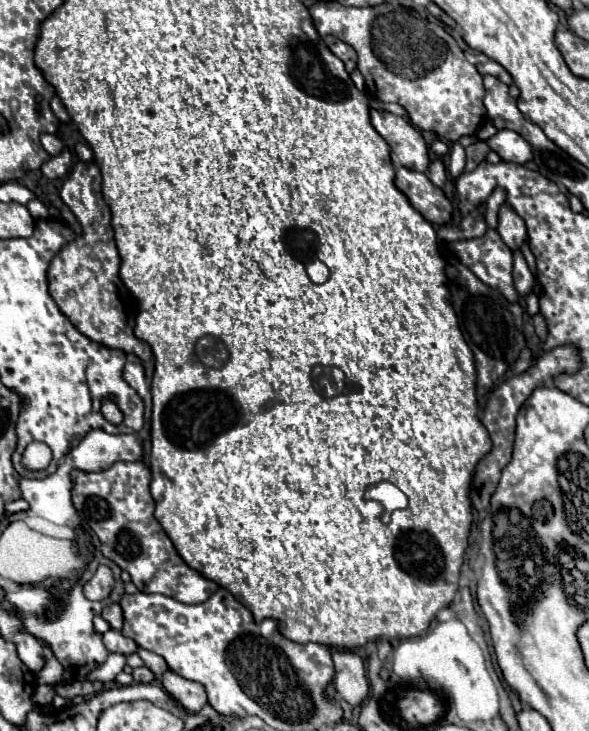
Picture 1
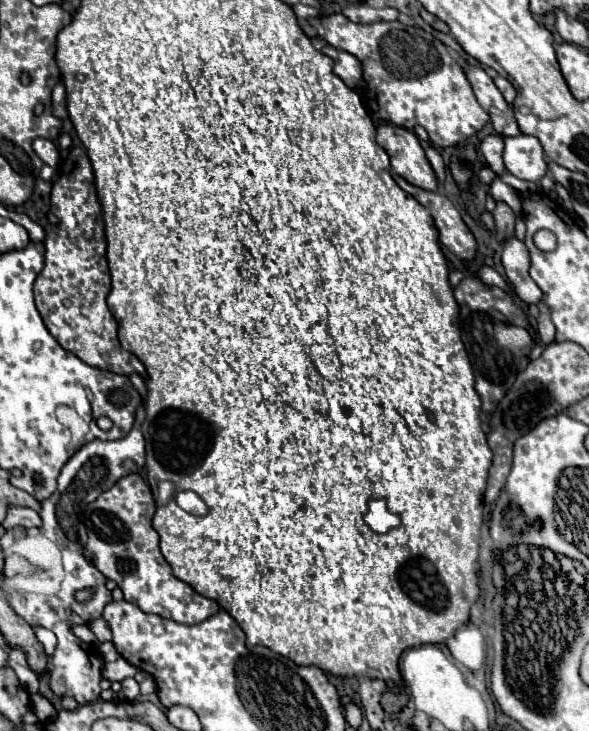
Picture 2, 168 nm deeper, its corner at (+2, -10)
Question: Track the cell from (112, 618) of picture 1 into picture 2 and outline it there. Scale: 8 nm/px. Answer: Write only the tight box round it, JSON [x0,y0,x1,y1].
[90,618,112,642]

